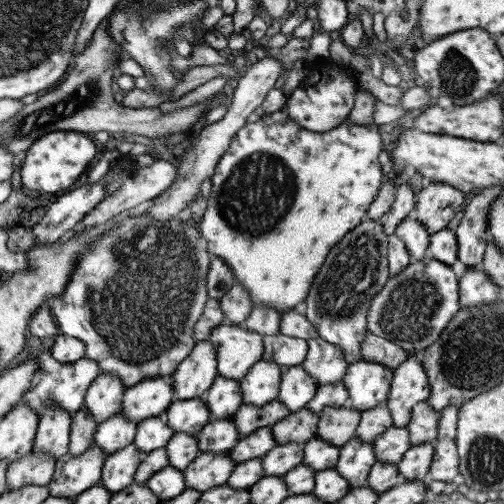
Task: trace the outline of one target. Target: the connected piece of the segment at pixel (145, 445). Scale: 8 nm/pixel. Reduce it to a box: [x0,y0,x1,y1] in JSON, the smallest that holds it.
[133,413,173,454]

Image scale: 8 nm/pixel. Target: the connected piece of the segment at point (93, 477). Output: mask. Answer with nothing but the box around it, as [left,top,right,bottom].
[47,444,105,501]

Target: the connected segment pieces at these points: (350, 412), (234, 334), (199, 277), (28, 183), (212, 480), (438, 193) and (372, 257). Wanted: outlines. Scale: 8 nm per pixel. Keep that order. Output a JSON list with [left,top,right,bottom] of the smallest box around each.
[[316,404,360,448],[208,323,262,381],[45,212,210,389],[19,131,95,192],[182,451,234,493],[413,183,464,234],[301,218,388,365]]

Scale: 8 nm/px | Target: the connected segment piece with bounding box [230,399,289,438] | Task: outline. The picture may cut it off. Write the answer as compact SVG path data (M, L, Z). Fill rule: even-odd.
M274 399L263 406L241 403L230 420L242 438L255 432L257 428L269 428L279 423L288 414L289 410L279 400Z

